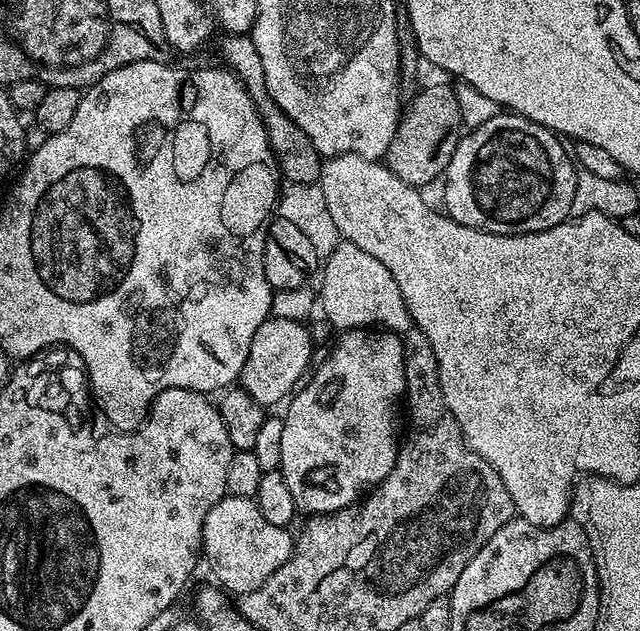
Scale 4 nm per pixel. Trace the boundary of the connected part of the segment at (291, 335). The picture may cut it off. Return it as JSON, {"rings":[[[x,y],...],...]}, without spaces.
{"rings":[[[271,316],[264,324],[260,324],[260,328],[256,328],[256,336],[252,336],[252,348],[248,348],[248,360],[244,360],[240,386],[263,408],[271,408],[277,402],[285,403],[307,377],[311,369],[314,342],[304,327],[301,321]]]}

